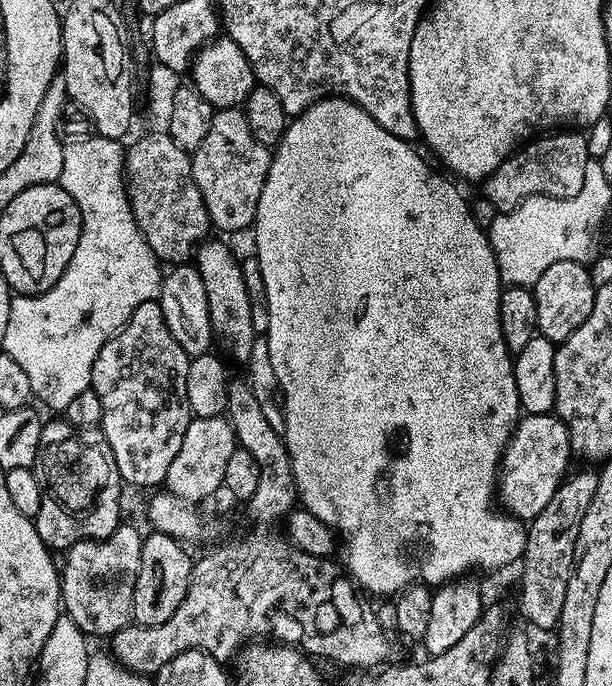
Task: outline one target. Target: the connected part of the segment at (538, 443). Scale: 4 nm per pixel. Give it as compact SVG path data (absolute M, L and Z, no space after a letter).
M555 414L546 416L521 415L507 446L504 447L504 457L500 460L498 500L503 511L515 516L517 520L525 522L531 522L535 516L542 514L542 510L546 510L546 502L550 502L550 498L554 498L554 490L558 490L558 486L566 478L566 473L569 471L568 459L573 459L573 456L568 431L559 416Z

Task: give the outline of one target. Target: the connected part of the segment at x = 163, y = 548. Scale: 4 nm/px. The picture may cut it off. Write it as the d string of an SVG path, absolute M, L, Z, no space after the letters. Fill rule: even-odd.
M152 530L144 536L142 542L142 566L138 566L138 582L134 582L134 602L132 603L133 621L142 626L158 626L178 610L182 598L186 598L186 590L190 582L190 574L194 563L193 557L188 557L188 552L181 541L172 536Z

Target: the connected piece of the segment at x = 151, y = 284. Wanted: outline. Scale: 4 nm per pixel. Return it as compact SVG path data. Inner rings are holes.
M93 134L84 140L65 143L62 174L58 183L66 190L66 194L70 194L70 198L74 198L82 218L74 258L70 258L70 266L62 274L62 278L58 278L56 285L42 295L16 294L11 297L2 352L3 355L14 358L18 366L22 366L22 370L30 378L33 397L37 401L40 399L48 408L62 410L70 406L70 402L77 394L82 394L82 390L92 387L94 362L102 346L106 346L109 338L124 327L130 314L134 314L134 310L138 310L142 302L150 302L160 295L162 261L156 257L154 250L150 250L132 213L124 175L125 155L126 148L121 141L105 136Z

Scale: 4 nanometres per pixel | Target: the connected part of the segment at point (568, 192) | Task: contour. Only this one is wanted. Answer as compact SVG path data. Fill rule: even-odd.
M556 130L541 135L535 142L525 143L522 150L507 156L498 170L494 170L494 174L483 181L482 195L494 202L497 213L514 210L531 196L570 198L582 190L589 163L587 135L580 130Z

